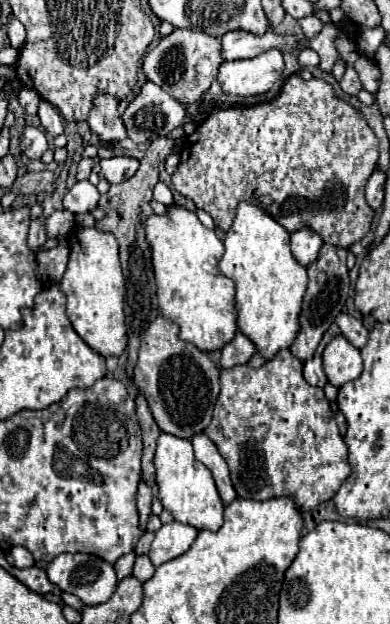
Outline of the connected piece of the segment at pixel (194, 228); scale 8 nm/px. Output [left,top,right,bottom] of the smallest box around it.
[144,205,236,351]

